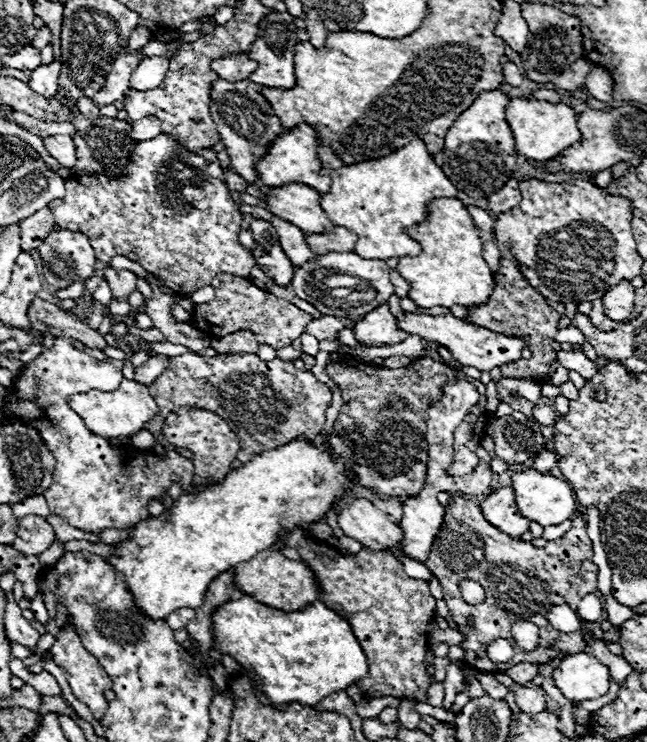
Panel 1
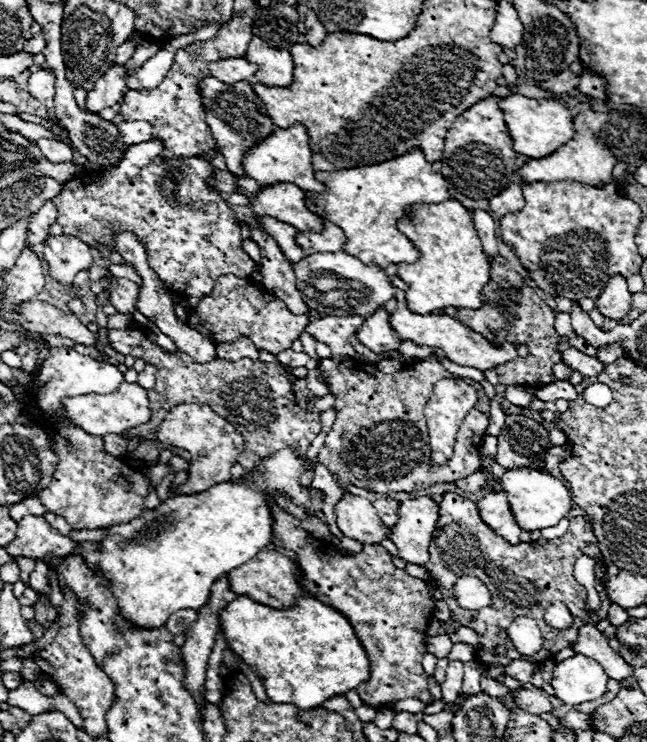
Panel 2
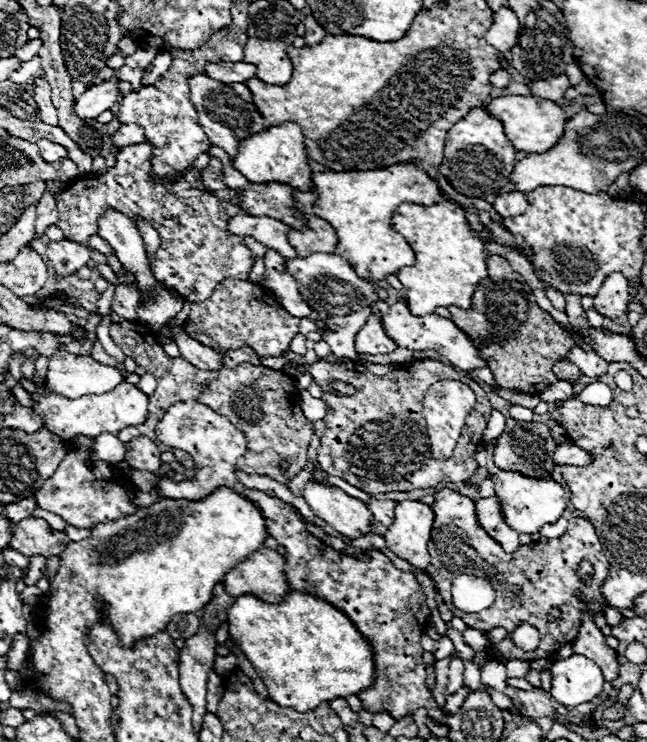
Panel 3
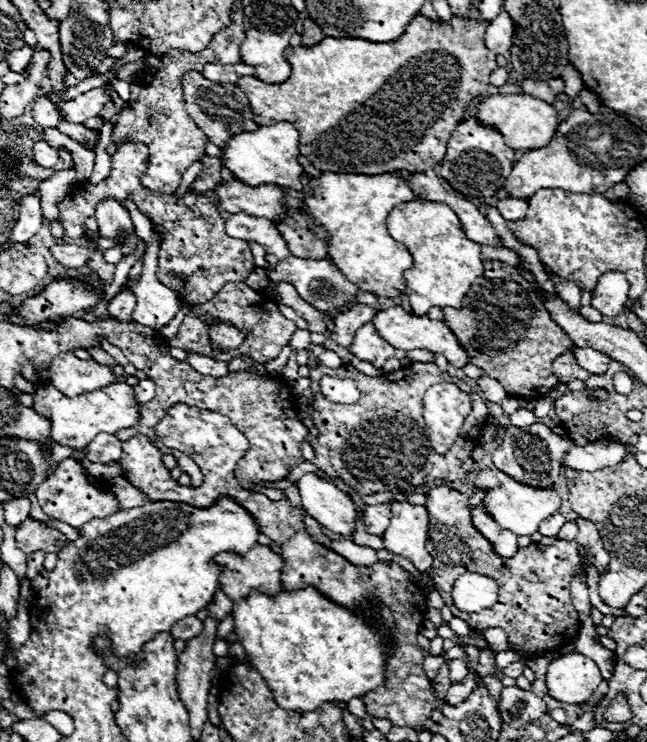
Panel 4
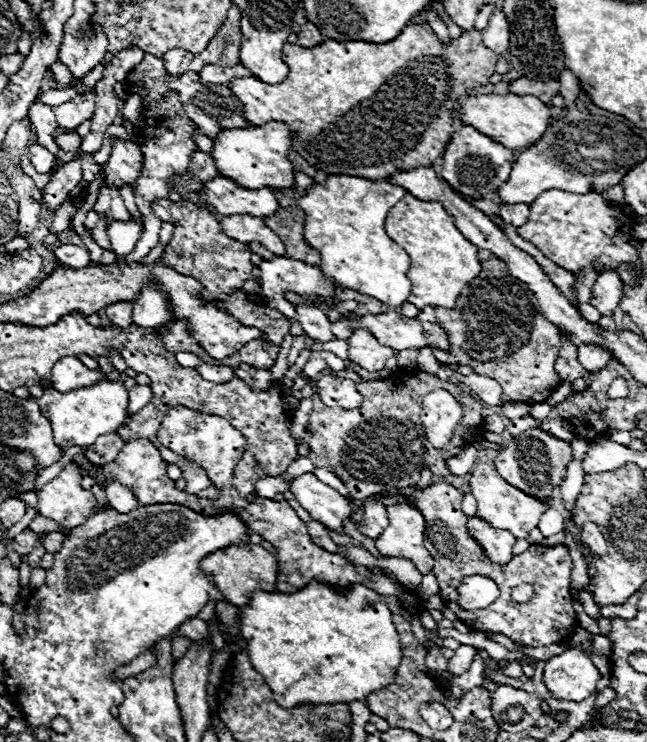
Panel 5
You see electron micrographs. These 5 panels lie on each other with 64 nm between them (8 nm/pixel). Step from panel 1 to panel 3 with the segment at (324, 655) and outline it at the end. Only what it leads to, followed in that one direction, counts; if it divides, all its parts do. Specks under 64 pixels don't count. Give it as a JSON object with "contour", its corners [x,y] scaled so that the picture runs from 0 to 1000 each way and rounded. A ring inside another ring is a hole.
{"contour":[[[448,798],[436,814],[411,814],[389,801],[371,803],[349,833],[362,871],[377,879],[430,951],[479,960],[510,941],[553,935],[578,919],[578,884],[569,865],[532,825],[485,801]]]}

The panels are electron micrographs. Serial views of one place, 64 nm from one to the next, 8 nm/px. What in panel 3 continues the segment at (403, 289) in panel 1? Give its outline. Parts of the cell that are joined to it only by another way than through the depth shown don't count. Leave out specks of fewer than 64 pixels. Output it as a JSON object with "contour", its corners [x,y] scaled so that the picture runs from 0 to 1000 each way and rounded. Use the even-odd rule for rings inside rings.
{"contour":[[[617,404],[603,415],[600,423],[590,426],[590,437],[597,450],[621,469],[631,472],[655,472],[655,469],[668,469],[674,472],[683,482],[689,482],[702,496],[711,499],[736,499],[736,496],[748,496],[754,493],[751,485],[742,480],[742,472],[736,466],[733,458],[726,458],[696,429],[683,429],[677,423],[665,423],[665,426],[640,426],[634,423],[631,412],[624,404]]]}

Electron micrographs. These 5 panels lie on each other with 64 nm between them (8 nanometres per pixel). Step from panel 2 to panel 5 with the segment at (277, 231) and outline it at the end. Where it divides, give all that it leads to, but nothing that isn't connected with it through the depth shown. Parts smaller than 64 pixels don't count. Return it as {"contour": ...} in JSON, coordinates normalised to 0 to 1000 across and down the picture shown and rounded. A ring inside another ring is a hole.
{"contour":[[[362,288],[362,291],[346,291],[340,296],[346,313],[371,326],[402,326],[411,337],[417,337],[423,345],[439,345],[442,332],[430,321],[427,313],[420,313],[405,294],[386,291],[386,288]]]}

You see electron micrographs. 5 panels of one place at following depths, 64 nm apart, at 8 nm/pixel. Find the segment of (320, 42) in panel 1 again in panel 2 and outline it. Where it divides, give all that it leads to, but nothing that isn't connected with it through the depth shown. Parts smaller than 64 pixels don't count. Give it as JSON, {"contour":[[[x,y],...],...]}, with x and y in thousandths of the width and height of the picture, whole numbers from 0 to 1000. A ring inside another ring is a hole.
{"contour":[[[476,13],[476,19],[473,19],[473,51],[476,51],[476,59],[479,62],[495,62],[498,57],[501,57],[501,51],[504,51],[504,40],[501,40],[501,35],[495,32],[495,27],[491,27],[491,22],[482,16],[482,13]]]}

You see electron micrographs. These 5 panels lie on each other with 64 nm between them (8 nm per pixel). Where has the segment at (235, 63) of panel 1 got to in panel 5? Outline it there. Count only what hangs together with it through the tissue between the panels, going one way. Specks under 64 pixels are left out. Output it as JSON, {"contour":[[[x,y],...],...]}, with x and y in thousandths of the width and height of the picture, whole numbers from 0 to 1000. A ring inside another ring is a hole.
{"contour":[[[368,86],[368,89],[315,89],[309,94],[309,108],[312,111],[328,111],[328,113],[355,113],[362,105],[377,105],[386,102],[386,94],[380,94],[380,89]]]}

